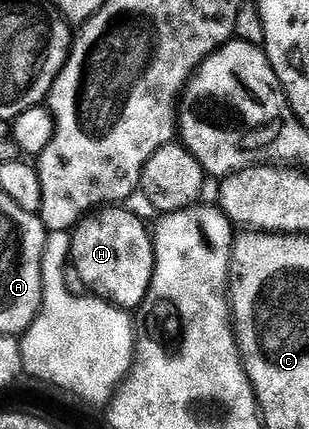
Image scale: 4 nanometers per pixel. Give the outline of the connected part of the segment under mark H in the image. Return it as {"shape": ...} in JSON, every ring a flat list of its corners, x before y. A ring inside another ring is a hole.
{"shape":[[111,204,87,215,71,234,69,257,94,297,128,312,138,311,149,292,155,271,152,231,131,210]]}

